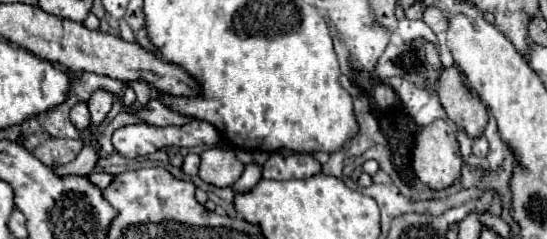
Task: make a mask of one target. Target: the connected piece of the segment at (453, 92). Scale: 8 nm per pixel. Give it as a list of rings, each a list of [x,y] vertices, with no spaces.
[[[458,66],[444,68],[440,74],[438,98],[454,124],[464,128],[470,138],[476,138],[484,132],[484,126],[488,122],[488,108],[464,82]]]

